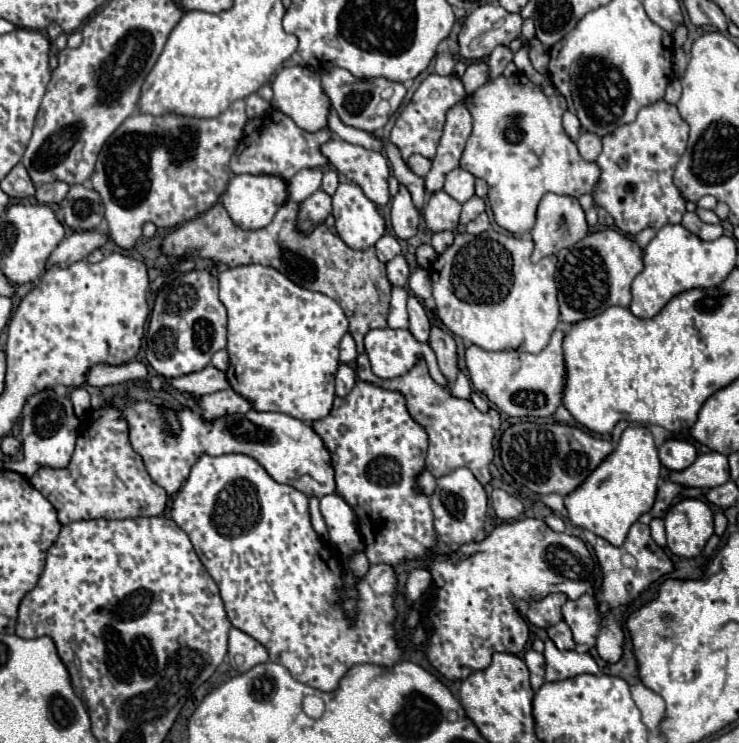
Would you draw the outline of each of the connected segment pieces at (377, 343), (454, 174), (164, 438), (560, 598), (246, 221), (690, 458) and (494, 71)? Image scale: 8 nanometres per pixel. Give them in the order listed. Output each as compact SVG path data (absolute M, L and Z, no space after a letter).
M375 328L365 334L365 352L369 356L371 368L379 378L395 378L407 374L415 366L415 356L423 354L429 372L435 372L433 380L439 386L445 386L445 376L441 374L435 352L429 344L415 342L409 330L393 328Z
M455 168L447 174L443 190L457 202L467 202L475 194L475 176L463 168Z
M135 402L121 410L121 418L129 424L129 440L133 450L141 456L149 476L159 484L167 494L175 494L181 484L187 480L191 466L199 456L221 456L221 454L247 454L255 458L267 474L281 484L295 486L307 496L325 496L335 494L335 480L331 474L331 458L323 450L323 442L311 426L301 420L281 414L281 412L257 412L249 410L247 414L225 414L215 420L205 420L199 412L185 408L177 412L181 430L177 434L167 432L167 422L163 410L151 402Z
M547 594L541 600L529 600L527 610L525 610L525 618L527 622L531 622L533 626L539 628L549 628L557 622L563 620L561 616L561 606L567 600L565 594Z
M267 174L233 176L227 190L221 196L221 202L227 208L227 212L231 214L233 222L237 226L243 226L245 230L259 230L259 228L267 226L267 222L271 222L271 218L275 216L275 210L285 200L287 200L287 184L279 176L267 176Z
M667 438L659 446L659 458L669 470L683 470L691 466L697 458L697 450L691 442L687 440L677 440L677 438Z
M497 46L491 56L487 58L487 64L489 64L489 70L491 70L491 78L497 78L501 76L501 72L505 70L505 66L511 62L511 52L507 46Z

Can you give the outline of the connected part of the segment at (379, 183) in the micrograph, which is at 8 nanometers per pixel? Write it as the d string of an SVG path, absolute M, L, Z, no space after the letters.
M339 138L323 144L321 150L329 162L353 184L357 184L375 206L385 206L391 200L387 186L389 166L387 158L381 152L367 150Z

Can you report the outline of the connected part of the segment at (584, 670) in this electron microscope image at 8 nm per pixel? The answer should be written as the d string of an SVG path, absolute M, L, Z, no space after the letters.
M545 640L545 680L555 682L563 678L573 678L577 674L601 674L599 666L591 654L579 654L575 650L557 650L553 640Z

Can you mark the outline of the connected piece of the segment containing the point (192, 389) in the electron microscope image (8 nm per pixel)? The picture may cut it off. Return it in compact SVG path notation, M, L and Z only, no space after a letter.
M207 366L199 372L191 372L191 374L185 374L179 378L173 378L171 384L173 384L173 388L177 388L181 392L189 392L193 396L205 396L205 394L213 394L213 392L229 388L225 372L221 372L213 366Z

